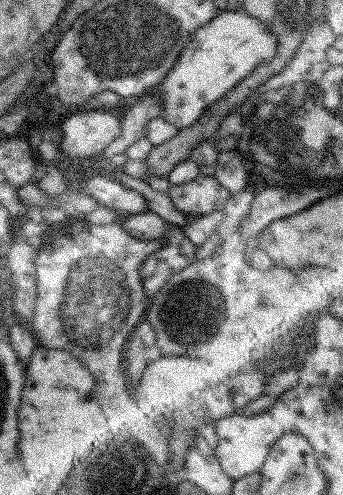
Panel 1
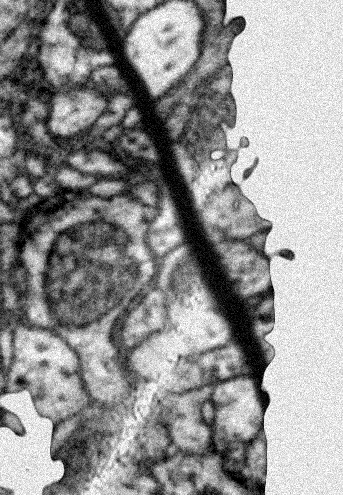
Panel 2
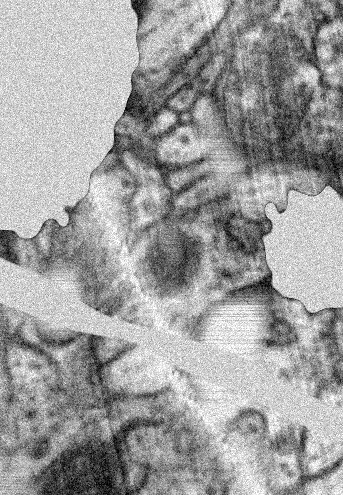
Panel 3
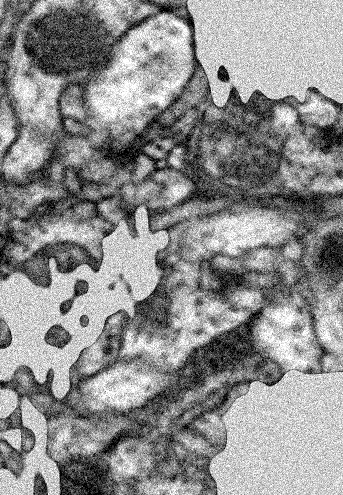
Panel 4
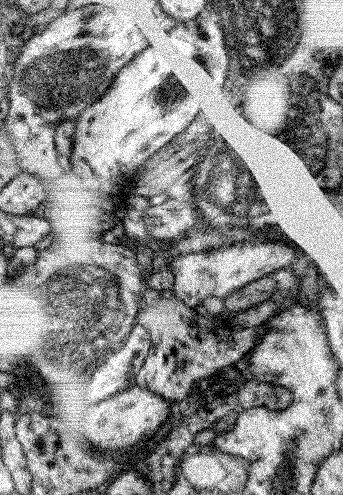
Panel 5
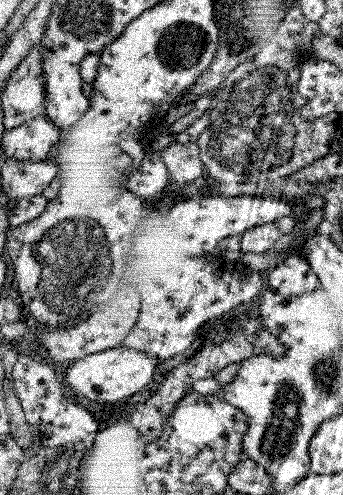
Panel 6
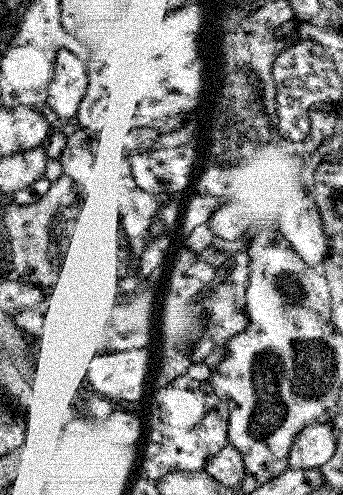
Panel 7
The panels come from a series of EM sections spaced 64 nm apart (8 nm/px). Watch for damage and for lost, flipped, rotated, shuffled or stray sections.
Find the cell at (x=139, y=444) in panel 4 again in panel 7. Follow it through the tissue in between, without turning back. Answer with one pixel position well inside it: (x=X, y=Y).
(x=125, y=430)

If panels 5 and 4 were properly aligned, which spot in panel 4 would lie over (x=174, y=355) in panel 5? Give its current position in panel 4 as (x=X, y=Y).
(x=163, y=329)

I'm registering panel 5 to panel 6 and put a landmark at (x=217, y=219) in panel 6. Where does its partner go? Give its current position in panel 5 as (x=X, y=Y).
(x=199, y=277)

